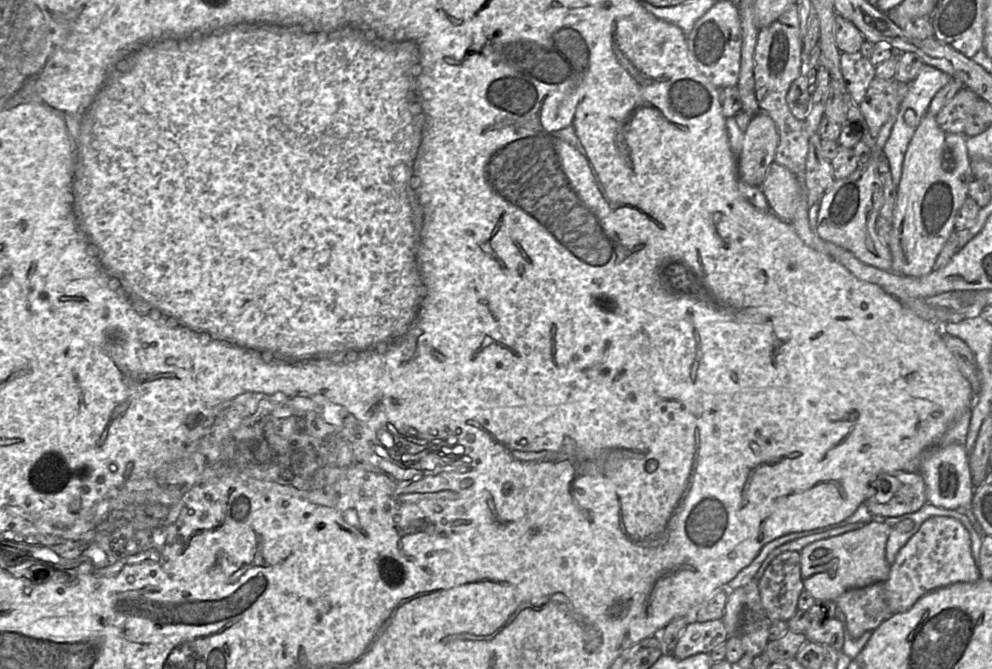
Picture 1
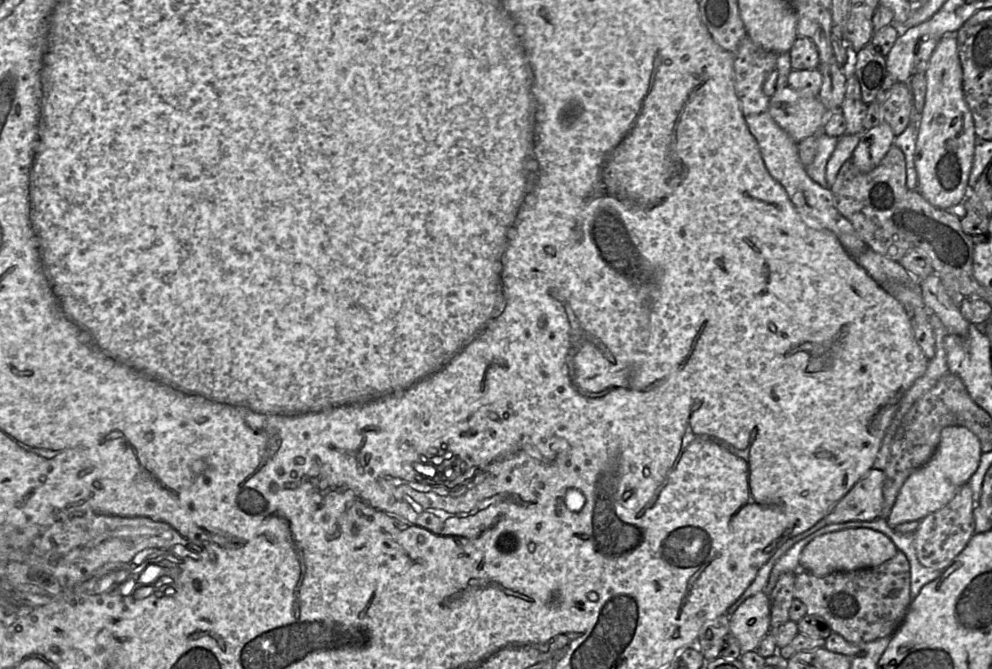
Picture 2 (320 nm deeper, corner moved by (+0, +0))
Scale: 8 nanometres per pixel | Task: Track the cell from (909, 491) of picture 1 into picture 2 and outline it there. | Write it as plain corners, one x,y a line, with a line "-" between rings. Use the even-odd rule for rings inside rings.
871,468
824,517
827,525
850,521
873,521
883,508
885,473

